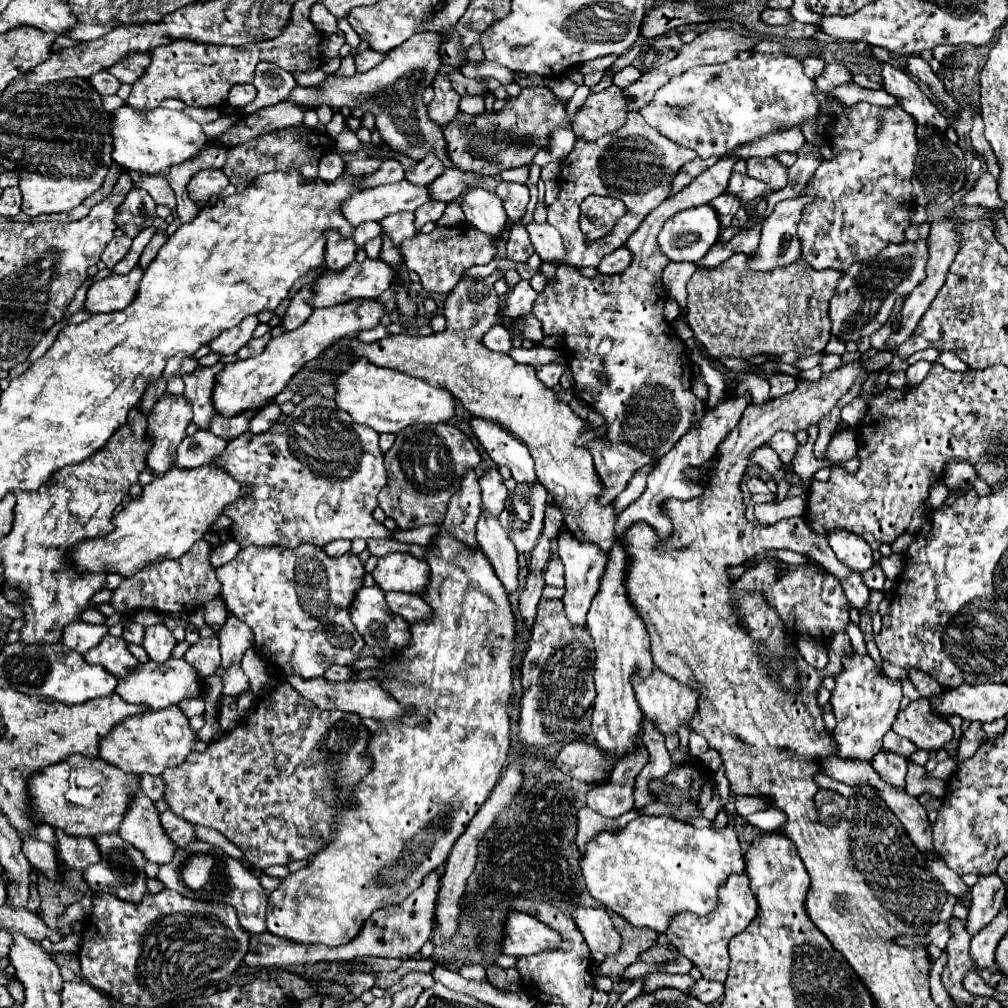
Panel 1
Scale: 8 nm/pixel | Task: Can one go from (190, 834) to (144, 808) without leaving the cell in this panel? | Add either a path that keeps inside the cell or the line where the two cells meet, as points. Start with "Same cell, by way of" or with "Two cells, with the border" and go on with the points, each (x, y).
Two cells, with the border (161, 814), (160, 822), (162, 822), (164, 830), (168, 833), (169, 839), (172, 839), (173, 843), (176, 844), (176, 846), (179, 848)

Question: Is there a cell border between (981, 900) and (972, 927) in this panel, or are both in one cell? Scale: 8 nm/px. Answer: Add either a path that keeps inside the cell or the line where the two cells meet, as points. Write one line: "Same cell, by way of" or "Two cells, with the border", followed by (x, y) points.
Same cell, by way of (976, 914)

